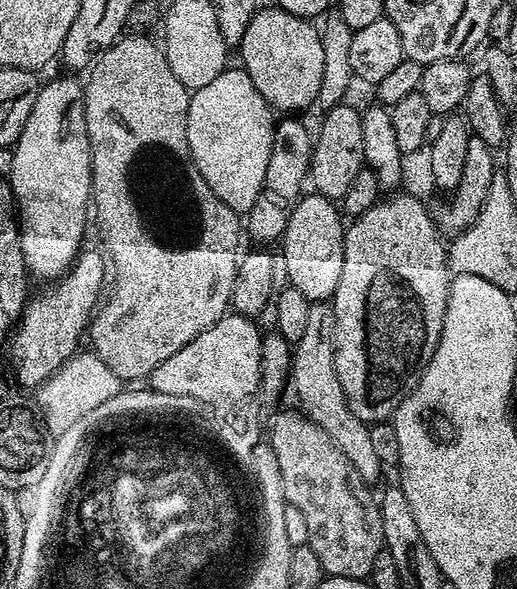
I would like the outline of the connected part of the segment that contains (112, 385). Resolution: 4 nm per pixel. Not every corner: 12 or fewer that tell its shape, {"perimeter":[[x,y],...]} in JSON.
{"perimeter":[[82,350],[37,388],[49,435],[119,395],[122,382]]}

